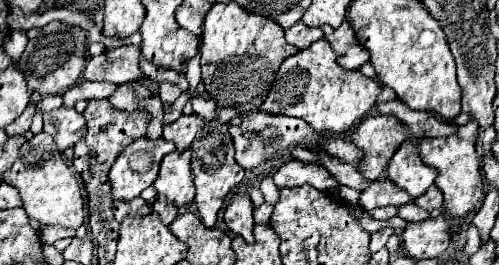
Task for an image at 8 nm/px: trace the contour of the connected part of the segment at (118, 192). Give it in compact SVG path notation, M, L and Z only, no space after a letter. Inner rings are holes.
M134 140L114 162L108 178L112 182L114 200L134 200L144 188L148 188L156 176L160 160L174 150L166 140ZM148 152L148 154L142 154ZM140 156L140 158L138 158ZM148 156L148 158L146 158Z

